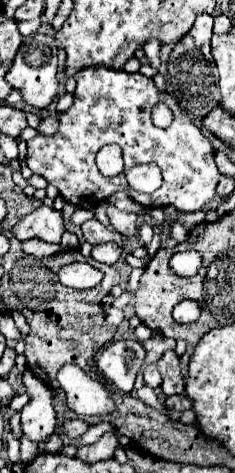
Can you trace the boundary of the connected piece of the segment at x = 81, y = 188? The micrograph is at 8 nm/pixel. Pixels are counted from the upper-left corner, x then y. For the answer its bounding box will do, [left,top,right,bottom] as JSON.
[27,66,219,212]

